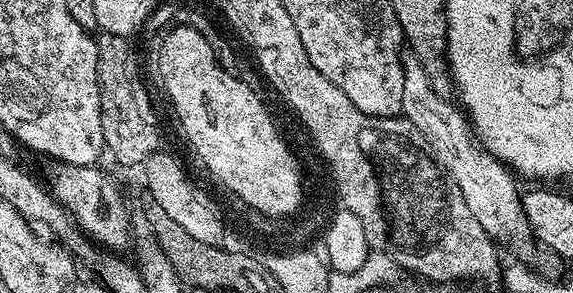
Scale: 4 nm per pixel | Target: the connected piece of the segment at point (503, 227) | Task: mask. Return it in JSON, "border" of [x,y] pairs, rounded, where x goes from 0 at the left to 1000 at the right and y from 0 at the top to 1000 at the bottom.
{"border":[[[717,177],[702,195],[703,218],[703,355],[700,389],[745,478],[749,529],[777,584],[791,631],[808,655],[808,683],[822,737],[843,765],[862,829],[890,826],[895,840],[909,840],[925,823],[923,758],[909,706],[909,662],[902,648],[904,611],[880,567],[869,539],[857,529],[829,488],[822,461],[822,433],[813,392],[785,338],[766,328],[759,300],[752,300],[752,273],[745,273],[745,246],[738,246],[738,218]]]}

